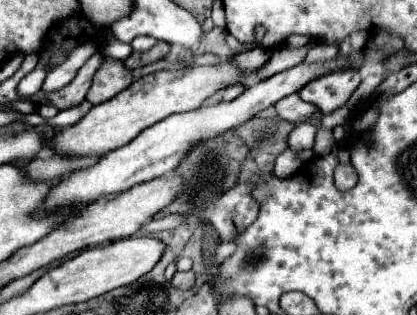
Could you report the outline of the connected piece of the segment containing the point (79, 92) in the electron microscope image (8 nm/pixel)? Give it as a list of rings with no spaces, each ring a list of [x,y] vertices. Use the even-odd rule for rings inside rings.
[[[94,53],[86,63],[84,67],[78,71],[78,75],[74,77],[72,83],[68,83],[66,87],[62,87],[60,91],[52,91],[52,93],[44,93],[44,91],[38,91],[30,97],[30,101],[34,105],[56,105],[58,111],[62,109],[70,109],[70,107],[76,107],[84,101],[88,89],[90,89],[90,83],[92,83],[92,75],[96,73],[96,69],[100,67],[102,63],[102,55],[100,53]]]

